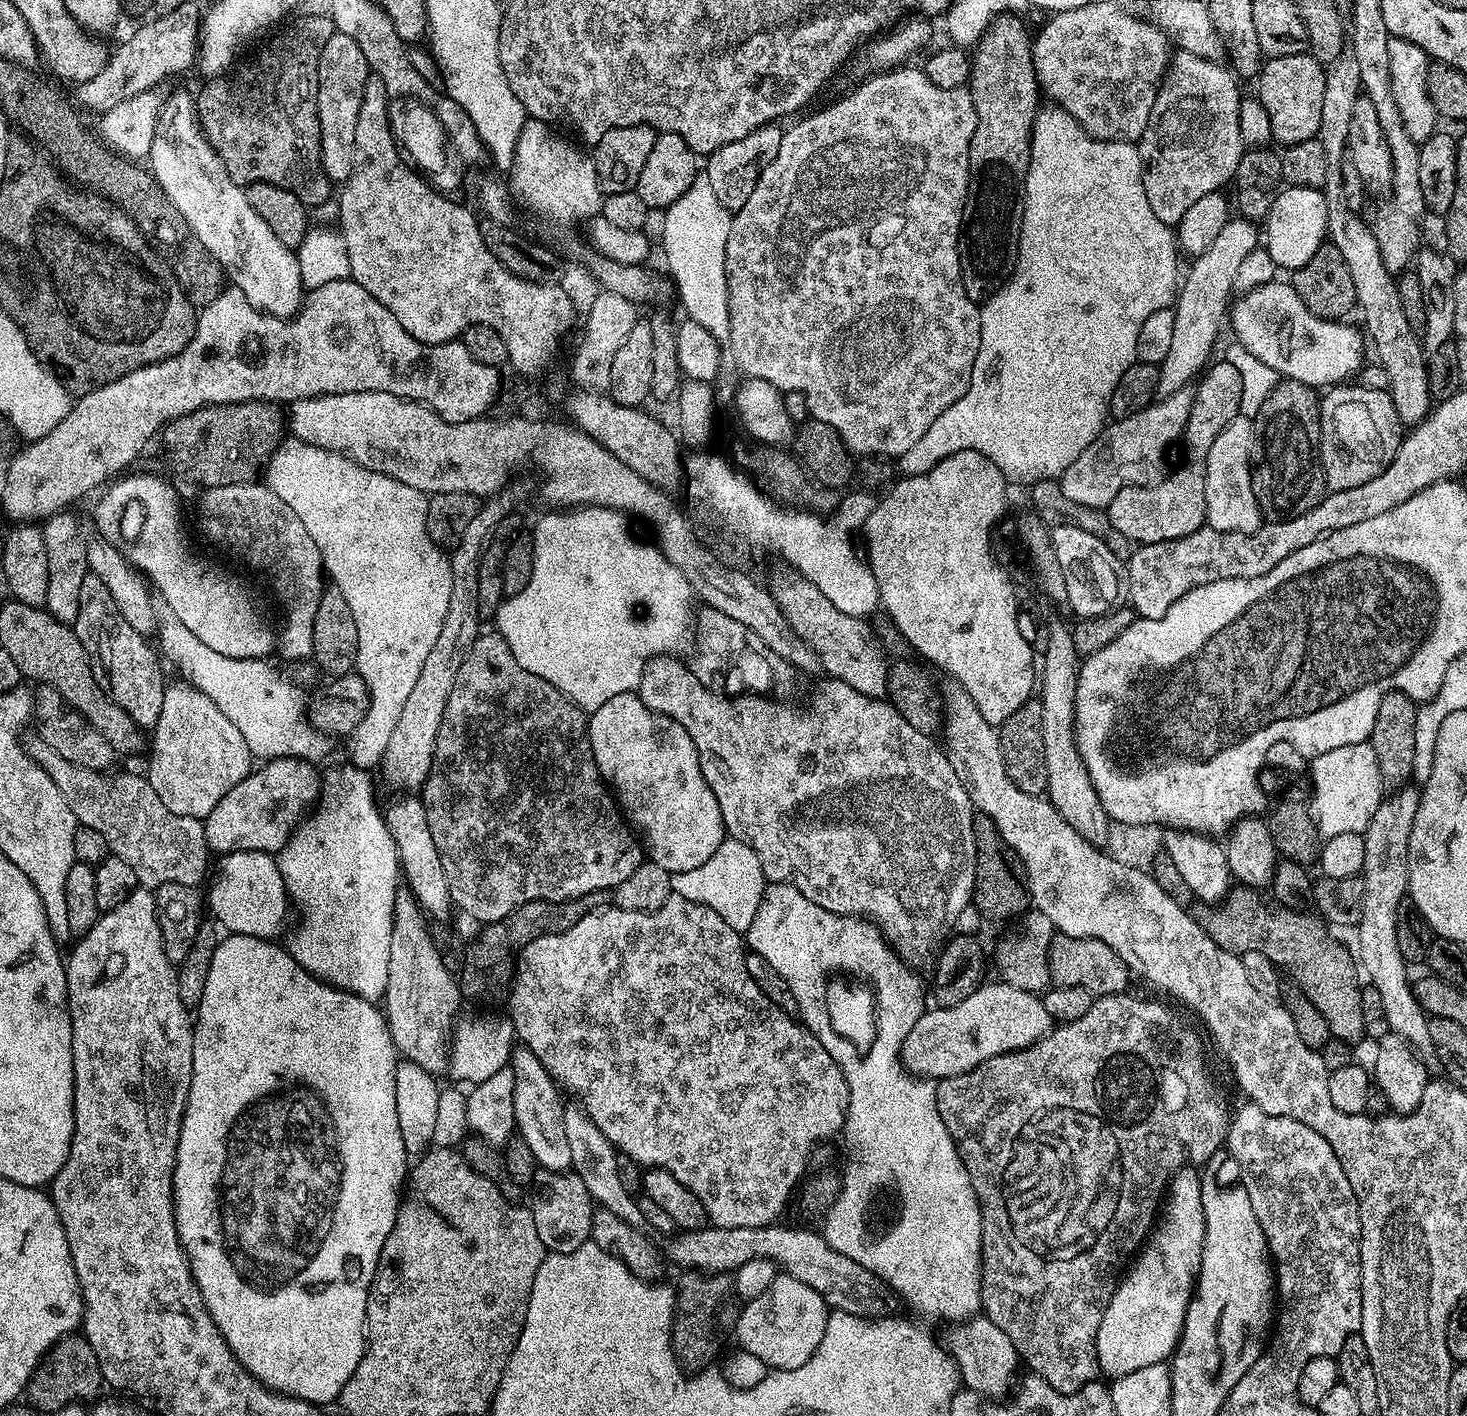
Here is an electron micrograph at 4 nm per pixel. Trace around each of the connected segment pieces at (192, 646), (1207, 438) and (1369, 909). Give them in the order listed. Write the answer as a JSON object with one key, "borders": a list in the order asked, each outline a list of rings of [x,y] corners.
{"borders":[[[[167,610],[159,615],[156,634],[161,638],[160,644],[158,643],[161,657],[165,661],[170,660],[178,664],[184,670],[187,675],[185,677],[192,687],[206,694],[218,706],[218,710],[226,715],[226,718],[245,738],[253,757],[260,760],[294,757],[308,763],[320,764],[331,752],[333,739],[324,732],[318,731],[308,720],[306,696],[303,696],[296,685],[278,676],[268,664],[270,662],[267,659],[236,659],[230,658],[229,655],[219,654],[218,650],[213,650],[201,639],[196,639],[194,634],[187,630],[182,622],[179,622],[177,616]]],[[[1227,358],[1209,363],[1194,388],[1190,418],[1182,437],[1182,449],[1188,457],[1184,464],[1171,469],[1156,484],[1132,484],[1118,490],[1106,509],[1110,522],[1119,532],[1126,534],[1137,546],[1154,542],[1170,542],[1174,538],[1186,538],[1194,530],[1206,524],[1206,454],[1214,446],[1214,438],[1226,430],[1226,426],[1240,415],[1242,402],[1242,374]]],[[[1405,786],[1385,795],[1380,801],[1374,818],[1370,818],[1362,835],[1366,846],[1366,858],[1362,879],[1364,882],[1364,905],[1360,923],[1355,929],[1356,940],[1360,943],[1358,964],[1367,983],[1382,996],[1388,1031],[1406,1038],[1410,1046],[1424,1063],[1424,1067],[1435,1070],[1442,1061],[1436,1054],[1434,1042],[1430,1042],[1430,1019],[1424,1007],[1416,1000],[1413,985],[1408,984],[1406,961],[1398,950],[1398,906],[1408,896],[1408,851],[1410,850],[1410,830],[1414,826],[1414,814],[1418,814],[1420,788]]]]}

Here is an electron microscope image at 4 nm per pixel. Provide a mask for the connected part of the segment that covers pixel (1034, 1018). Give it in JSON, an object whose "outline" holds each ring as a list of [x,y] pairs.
{"outline":[[[1003,982],[988,983],[981,983],[970,998],[962,998],[954,1006],[932,1006],[921,1014],[900,1047],[900,1062],[907,1071],[917,1078],[939,1082],[948,1076],[966,1074],[998,1054],[1030,1046],[1052,1031],[1052,1015],[1037,993]]]}

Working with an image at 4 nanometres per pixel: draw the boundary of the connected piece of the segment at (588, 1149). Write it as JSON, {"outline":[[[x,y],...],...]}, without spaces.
{"outline":[[[572,1102],[572,1105],[569,1103],[565,1107],[564,1120],[567,1144],[571,1151],[571,1171],[575,1172],[578,1178],[582,1178],[582,1182],[586,1182],[586,1190],[599,1207],[610,1210],[610,1214],[618,1214],[618,1218],[622,1218],[622,1222],[643,1229],[645,1223],[637,1197],[633,1193],[627,1192],[618,1178],[617,1149],[612,1147],[606,1134],[602,1134],[602,1130],[598,1130],[598,1126],[594,1126],[594,1122],[579,1103]]]}

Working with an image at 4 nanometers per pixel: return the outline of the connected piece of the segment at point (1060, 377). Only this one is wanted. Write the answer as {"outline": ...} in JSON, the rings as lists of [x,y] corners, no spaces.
{"outline":[[[1059,106],[1047,107],[1041,107],[1037,111],[1036,121],[1032,123],[1032,145],[1028,147],[1030,167],[1024,176],[1024,213],[1020,219],[1020,252],[1016,255],[1016,269],[1012,271],[1012,275],[1004,281],[1003,286],[989,300],[983,301],[982,307],[980,308],[980,345],[978,346],[978,358],[974,358],[974,370],[970,374],[970,386],[966,390],[966,394],[962,398],[958,398],[958,402],[954,402],[946,410],[942,410],[942,414],[938,414],[938,418],[934,418],[930,430],[926,430],[926,434],[922,434],[922,438],[918,442],[914,442],[914,446],[910,446],[910,450],[906,450],[906,454],[899,456],[898,464],[900,464],[901,473],[904,476],[926,474],[931,468],[938,466],[938,462],[942,462],[942,458],[946,458],[950,454],[958,454],[962,450],[974,450],[978,454],[990,458],[990,462],[994,462],[994,466],[998,466],[998,470],[1002,470],[1004,479],[1013,485],[1025,484],[1025,486],[1031,486],[1037,484],[1039,480],[1057,479],[1070,466],[1070,462],[1074,462],[1074,458],[1078,458],[1078,454],[1082,454],[1082,450],[1086,450],[1086,446],[1090,446],[1090,442],[1094,442],[1098,438],[1098,434],[1109,423],[1110,413],[1108,407],[1110,406],[1110,398],[1114,394],[1114,386],[1118,386],[1118,381],[1122,378],[1122,374],[1126,374],[1126,370],[1130,370],[1130,366],[1137,363],[1136,347],[1138,346],[1138,330],[1142,330],[1142,322],[1146,322],[1146,318],[1150,318],[1150,314],[1154,314],[1154,310],[1162,310],[1163,308],[1169,307],[1170,298],[1177,295],[1178,276],[1176,280],[1176,256],[1178,257],[1178,245],[1176,243],[1176,237],[1170,225],[1162,222],[1162,218],[1158,218],[1158,214],[1154,214],[1154,210],[1150,210],[1150,201],[1146,198],[1146,190],[1142,182],[1144,164],[1140,161],[1139,147],[1135,143],[1127,140],[1099,140],[1098,138],[1094,138],[1069,112],[1064,111],[1063,108]]]}

